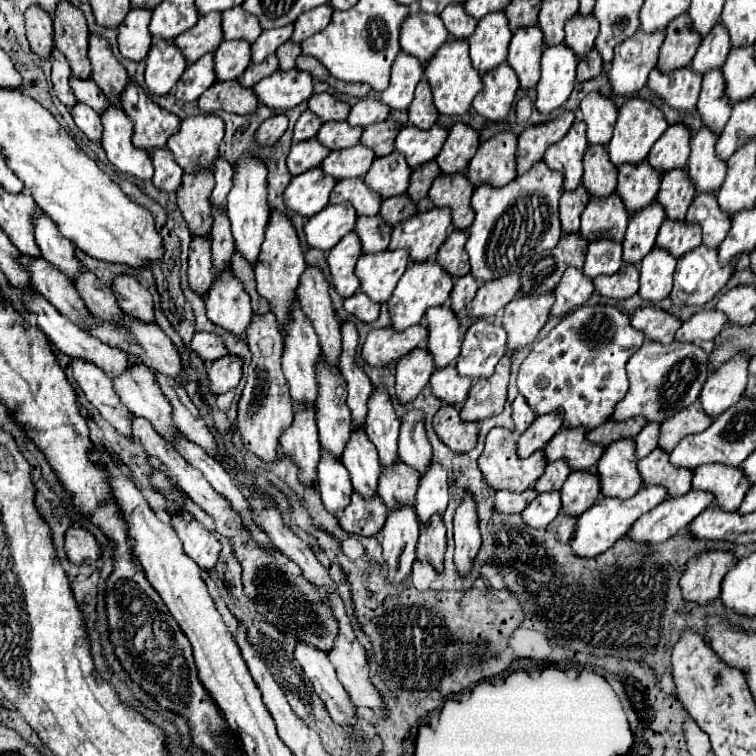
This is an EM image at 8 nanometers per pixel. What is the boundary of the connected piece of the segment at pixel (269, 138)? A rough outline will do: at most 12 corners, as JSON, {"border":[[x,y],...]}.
{"border":[[284,114],[270,116],[256,130],[258,146],[272,146],[286,130]]}

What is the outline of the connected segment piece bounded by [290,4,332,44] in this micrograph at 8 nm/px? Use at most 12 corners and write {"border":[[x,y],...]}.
{"border":[[330,4],[300,14],[290,42],[300,44],[324,30],[332,16]]}

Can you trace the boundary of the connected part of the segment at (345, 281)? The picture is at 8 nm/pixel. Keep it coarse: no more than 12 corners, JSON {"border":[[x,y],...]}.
{"border":[[354,232],[328,254],[332,282],[342,298],[360,286],[354,266],[362,254]]}

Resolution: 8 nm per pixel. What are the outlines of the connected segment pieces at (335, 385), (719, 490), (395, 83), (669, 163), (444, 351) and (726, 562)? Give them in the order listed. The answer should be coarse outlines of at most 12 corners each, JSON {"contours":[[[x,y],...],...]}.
{"contours":[[[318,360],[318,434],[342,460],[352,422],[346,384]],[[704,464],[692,490],[714,494],[720,510],[738,510],[750,484],[740,468]],[[402,52],[380,102],[408,110],[422,64]],[[670,126],[646,160],[660,174],[686,168],[690,130]],[[448,306],[428,308],[428,352],[436,368],[460,354],[460,322]],[[728,552],[690,560],[680,578],[684,600],[710,604],[736,562]]]}

